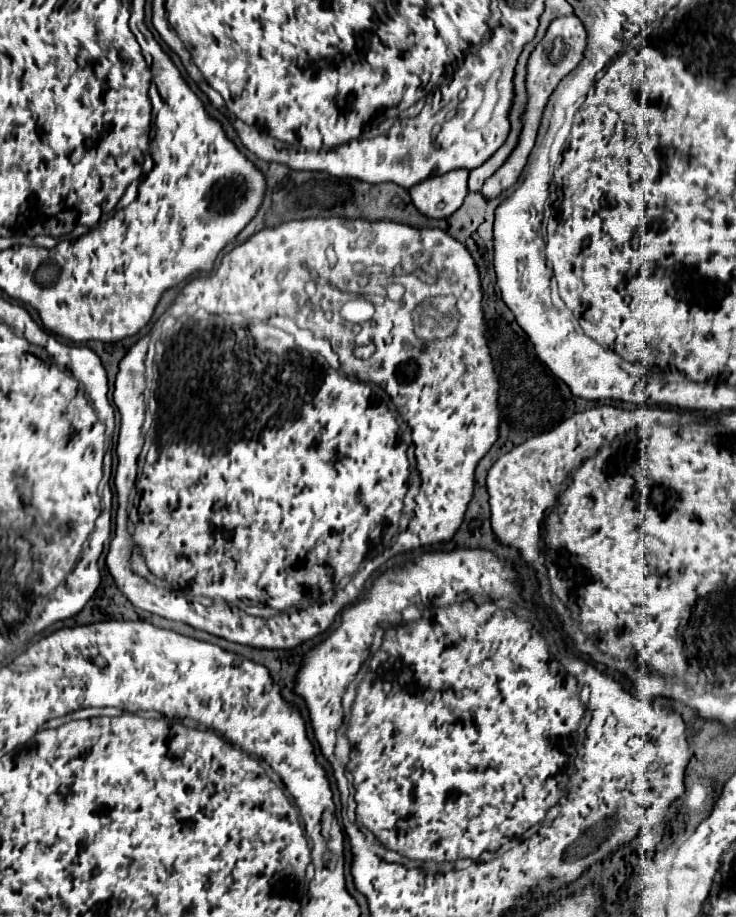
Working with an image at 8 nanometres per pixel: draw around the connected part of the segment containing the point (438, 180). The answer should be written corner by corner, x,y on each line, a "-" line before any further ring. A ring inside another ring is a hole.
454,169
444,175
432,175
410,187
410,197
420,213
432,219
442,219
452,215
462,205
468,193
466,181
468,169

